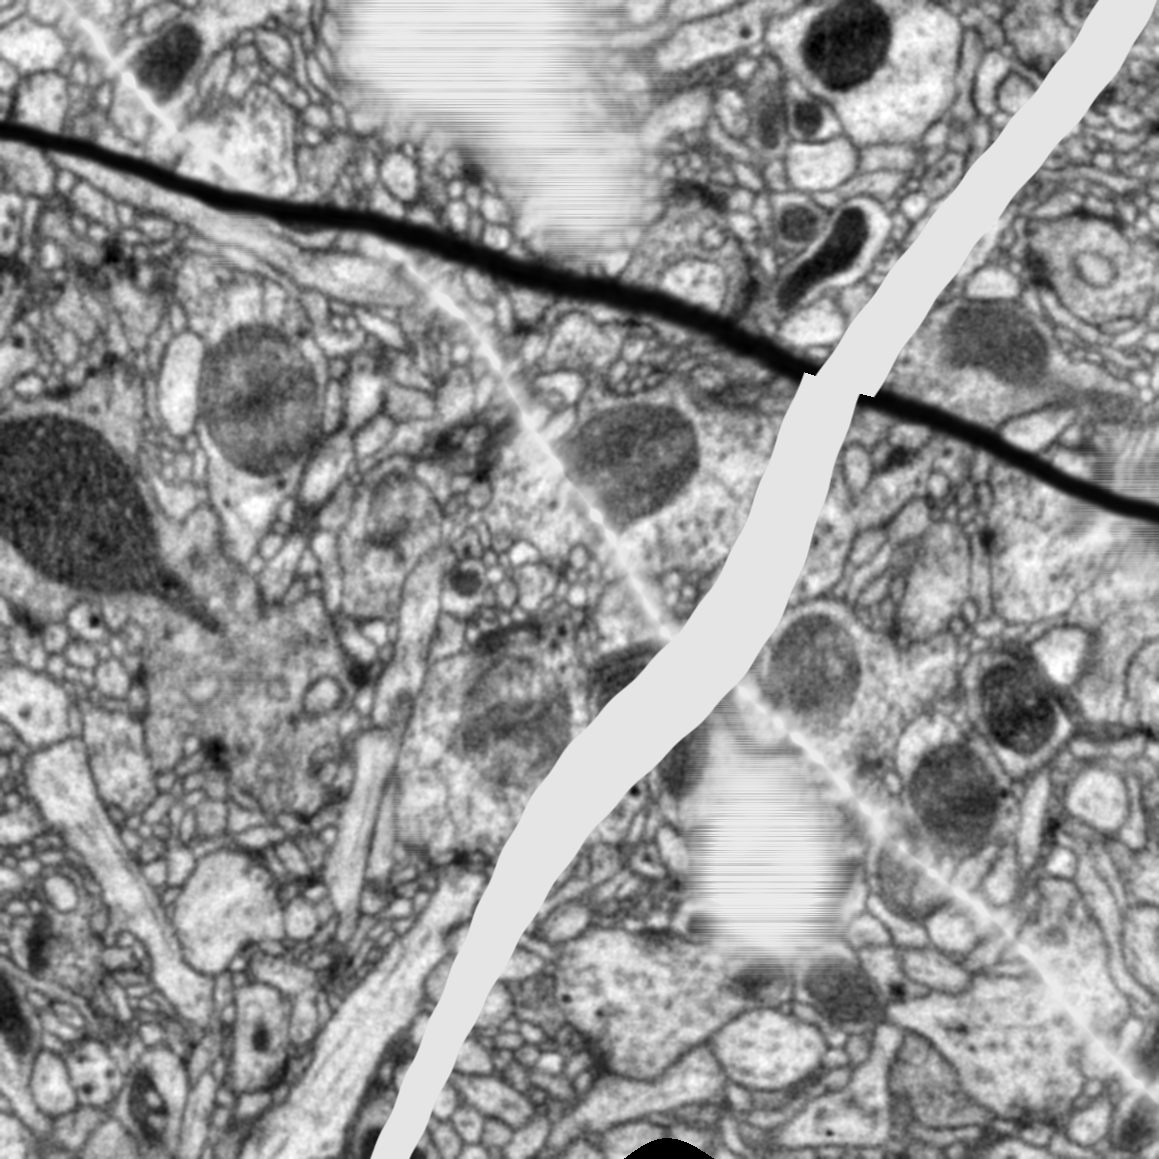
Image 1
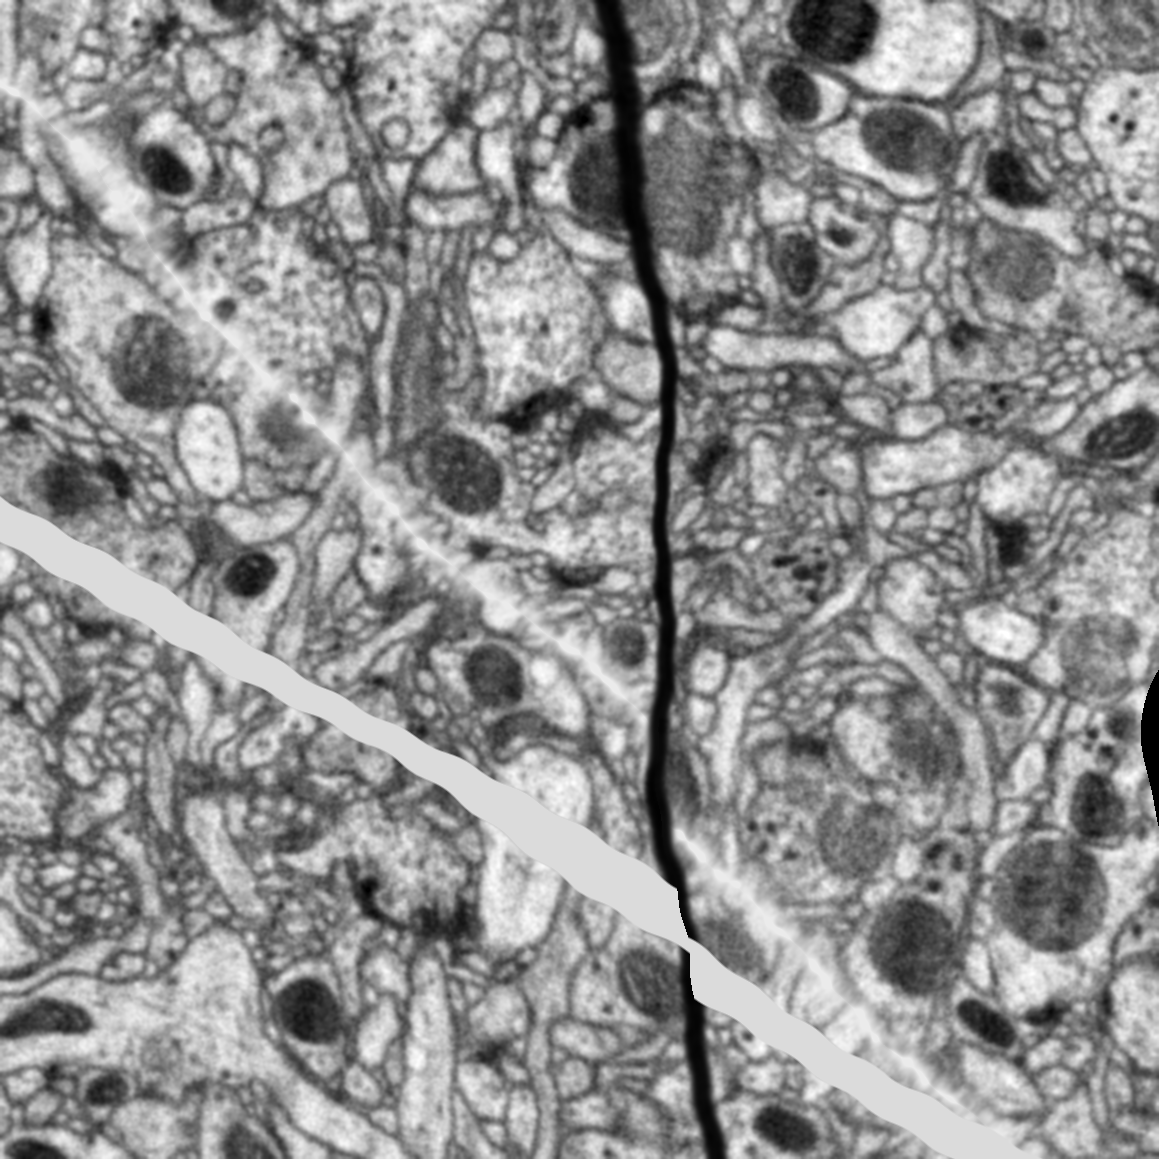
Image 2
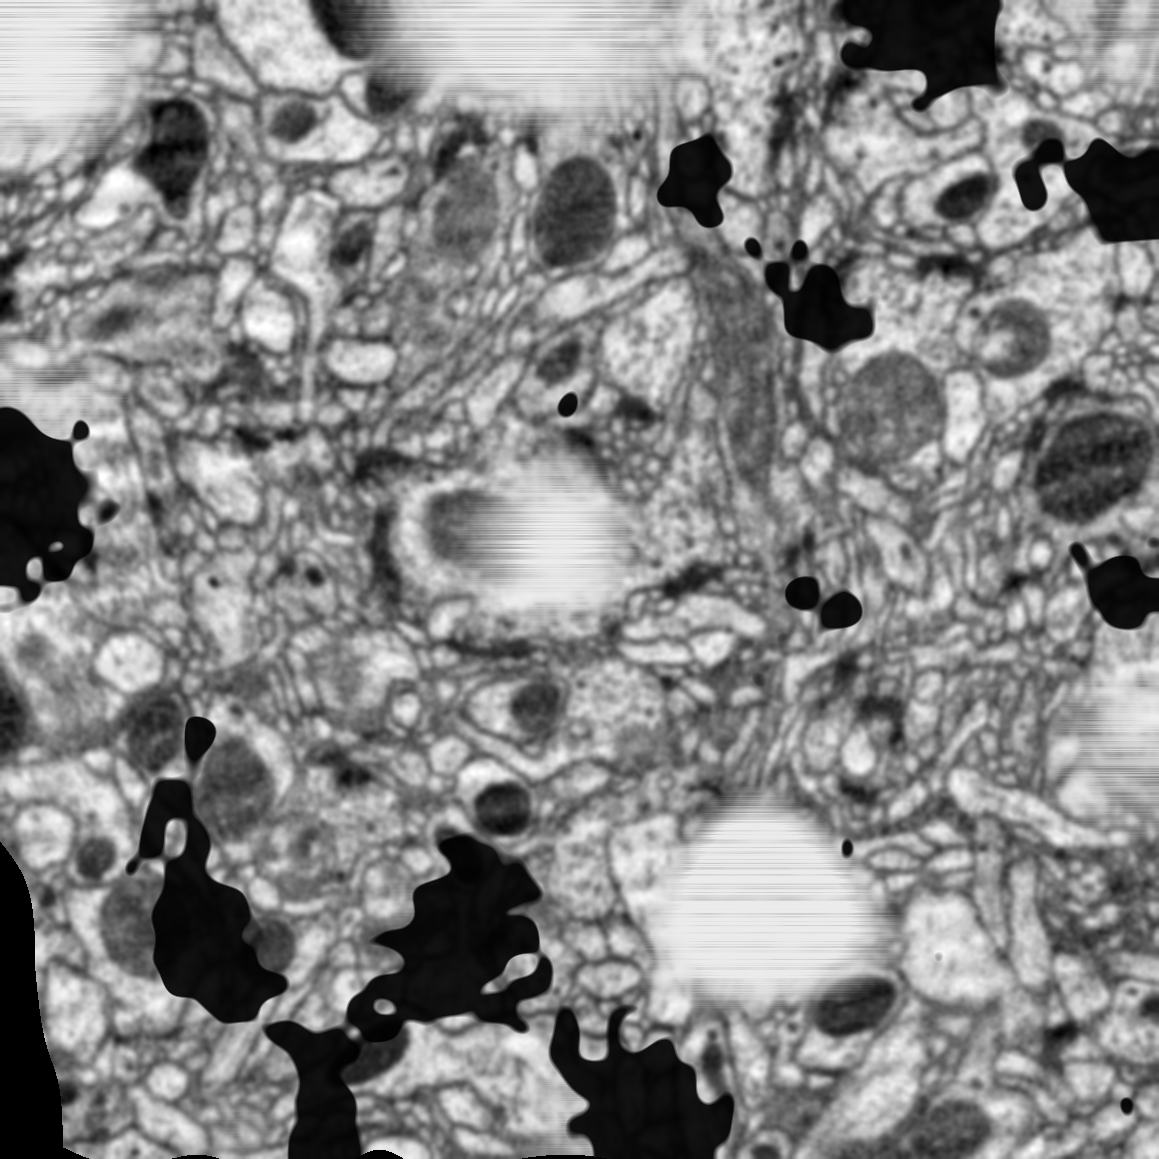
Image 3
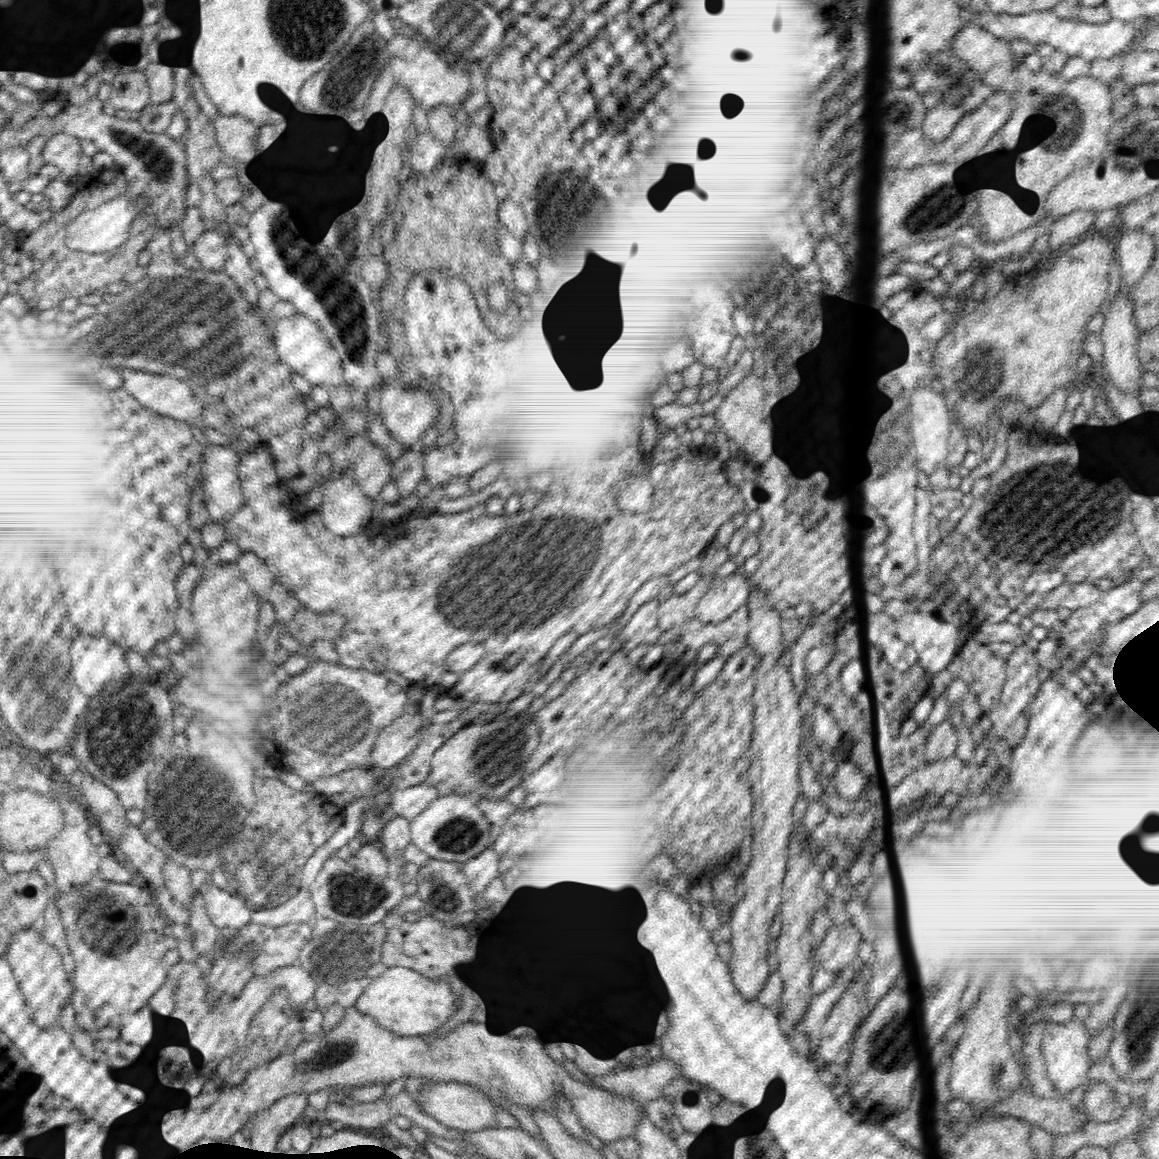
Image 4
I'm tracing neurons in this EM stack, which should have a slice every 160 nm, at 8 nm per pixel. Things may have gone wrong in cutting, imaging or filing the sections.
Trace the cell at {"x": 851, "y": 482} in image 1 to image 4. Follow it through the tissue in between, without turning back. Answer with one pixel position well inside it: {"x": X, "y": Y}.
{"x": 344, "y": 510}

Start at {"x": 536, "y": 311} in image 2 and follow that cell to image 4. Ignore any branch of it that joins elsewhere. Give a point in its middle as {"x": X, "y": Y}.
{"x": 711, "y": 329}

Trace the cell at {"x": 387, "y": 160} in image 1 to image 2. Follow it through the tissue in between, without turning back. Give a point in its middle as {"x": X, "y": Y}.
{"x": 495, "y": 105}

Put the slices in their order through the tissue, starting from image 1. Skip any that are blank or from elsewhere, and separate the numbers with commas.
1, 4, 3, 2

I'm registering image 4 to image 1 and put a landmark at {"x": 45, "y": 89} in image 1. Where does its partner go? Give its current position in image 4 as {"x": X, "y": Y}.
{"x": 1109, "y": 82}

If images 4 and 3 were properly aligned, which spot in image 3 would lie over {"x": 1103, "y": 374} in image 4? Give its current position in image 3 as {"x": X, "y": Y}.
{"x": 1135, "y": 330}

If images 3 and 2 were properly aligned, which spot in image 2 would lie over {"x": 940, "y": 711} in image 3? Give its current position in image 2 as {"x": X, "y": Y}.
{"x": 216, "y": 728}

